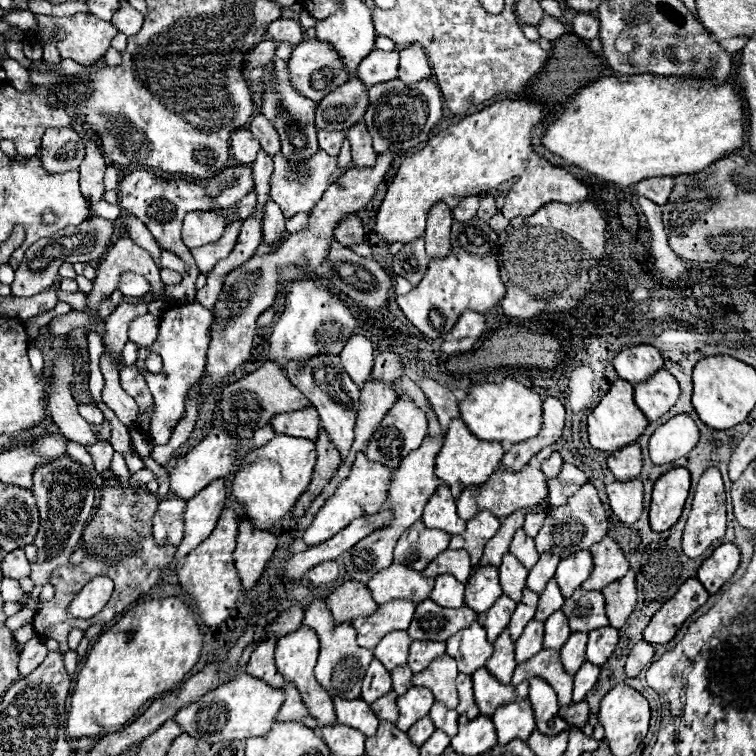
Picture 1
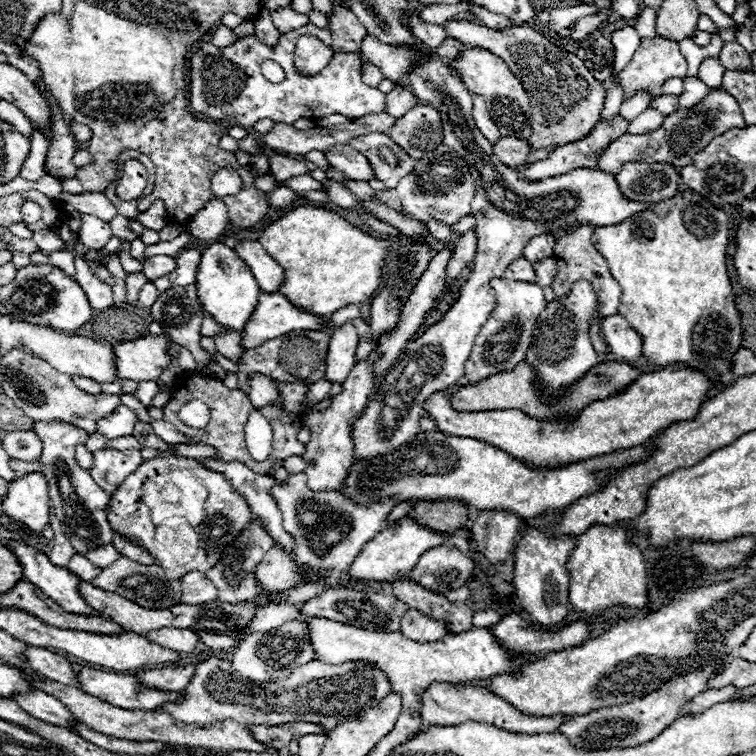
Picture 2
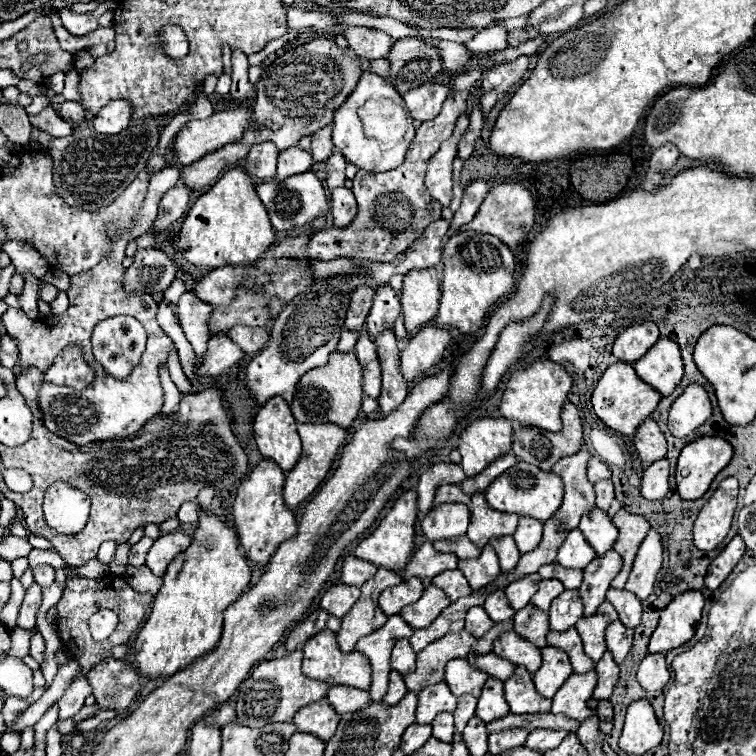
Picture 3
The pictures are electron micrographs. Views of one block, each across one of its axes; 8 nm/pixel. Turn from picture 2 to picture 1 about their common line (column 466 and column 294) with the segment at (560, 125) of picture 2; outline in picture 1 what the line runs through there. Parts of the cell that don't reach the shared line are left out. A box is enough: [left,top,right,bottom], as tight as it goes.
[268,18,304,46]

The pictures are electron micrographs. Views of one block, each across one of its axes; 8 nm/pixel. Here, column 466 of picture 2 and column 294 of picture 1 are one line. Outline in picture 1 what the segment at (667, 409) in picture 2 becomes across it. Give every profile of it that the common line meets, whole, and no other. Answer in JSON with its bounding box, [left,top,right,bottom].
[270,408,320,440]

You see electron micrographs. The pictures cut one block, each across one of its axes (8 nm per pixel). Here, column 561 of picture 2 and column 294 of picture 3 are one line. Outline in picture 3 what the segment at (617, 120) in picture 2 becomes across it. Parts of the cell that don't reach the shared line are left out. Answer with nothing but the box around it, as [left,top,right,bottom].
[276,146,314,180]

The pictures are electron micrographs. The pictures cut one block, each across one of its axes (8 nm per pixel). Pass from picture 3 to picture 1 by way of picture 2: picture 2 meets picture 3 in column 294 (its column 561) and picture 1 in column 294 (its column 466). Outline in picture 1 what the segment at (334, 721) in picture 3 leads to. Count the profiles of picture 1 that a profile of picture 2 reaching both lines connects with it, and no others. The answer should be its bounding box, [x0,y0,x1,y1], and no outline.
[276,684,318,730]

